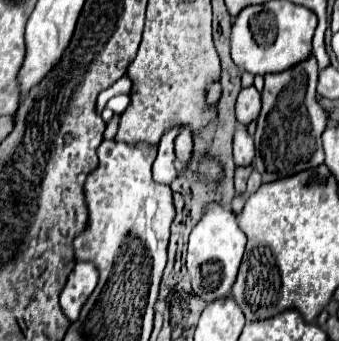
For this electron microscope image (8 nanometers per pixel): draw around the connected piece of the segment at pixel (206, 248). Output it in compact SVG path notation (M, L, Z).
M211 203L203 219L195 225L195 229L189 235L189 251L187 251L185 267L189 271L195 297L203 299L205 303L213 303L217 299L231 297L231 287L239 271L245 243L247 243L247 237L239 229L235 213L231 209L223 209L217 203Z

